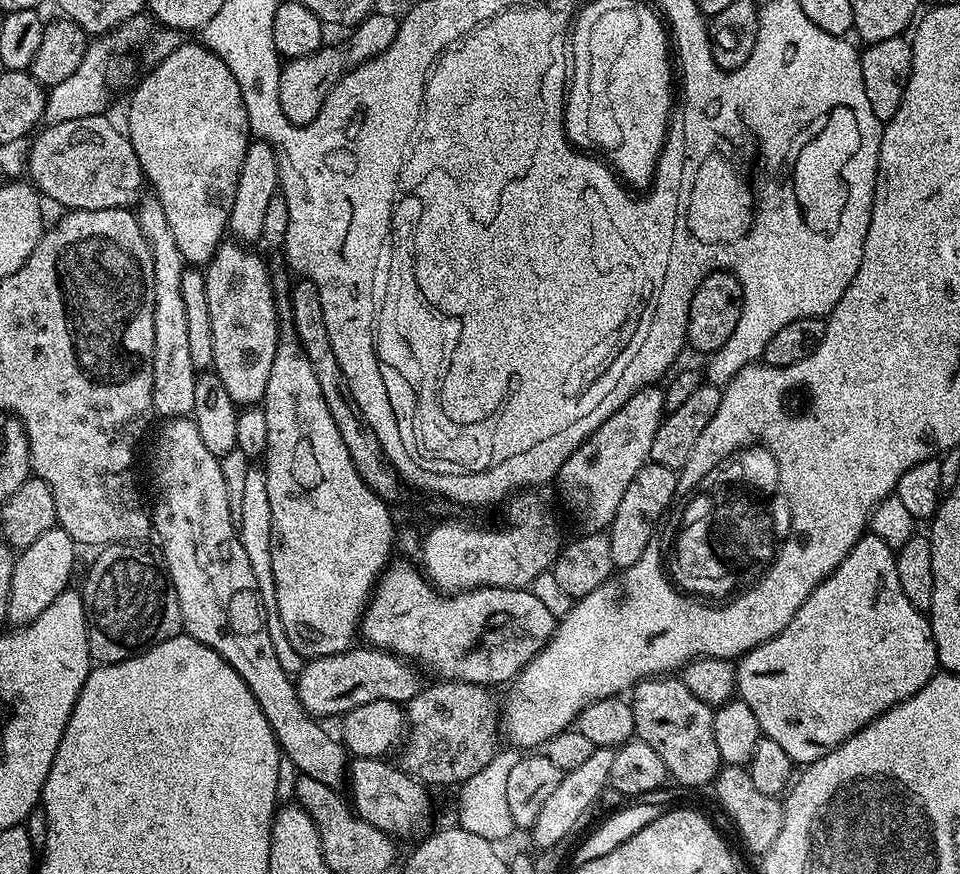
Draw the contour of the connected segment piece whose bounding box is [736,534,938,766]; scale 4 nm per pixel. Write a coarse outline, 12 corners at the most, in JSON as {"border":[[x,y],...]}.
{"border":[[865,534],[736,690],[793,765],[937,672],[894,549]]}

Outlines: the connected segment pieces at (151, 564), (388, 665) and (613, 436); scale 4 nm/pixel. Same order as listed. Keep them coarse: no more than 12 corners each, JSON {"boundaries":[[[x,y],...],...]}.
{"boundaries":[[[99,549],[84,580],[97,665],[181,635],[161,557]],[[371,646],[319,656],[295,677],[309,716],[403,705],[421,673]],[[635,392],[554,479],[581,533],[602,532],[664,421]]]}

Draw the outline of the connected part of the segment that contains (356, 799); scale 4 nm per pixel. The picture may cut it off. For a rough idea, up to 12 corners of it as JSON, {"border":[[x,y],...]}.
{"border":[[384,758],[350,764],[356,816],[388,836],[429,831],[429,789]]}

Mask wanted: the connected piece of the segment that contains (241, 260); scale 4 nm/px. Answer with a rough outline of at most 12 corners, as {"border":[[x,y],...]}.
{"border":[[221,242],[203,269],[211,371],[266,394],[281,333],[263,258]]}

